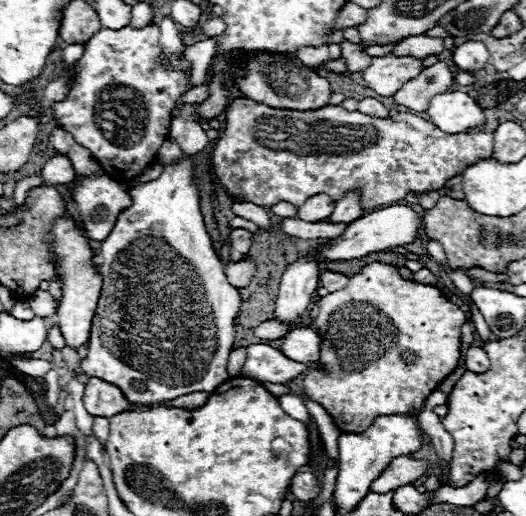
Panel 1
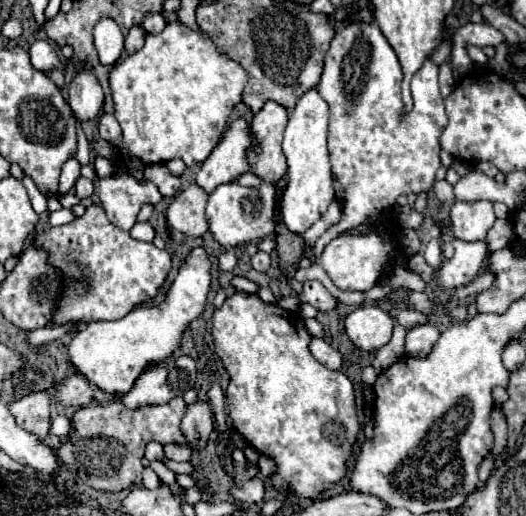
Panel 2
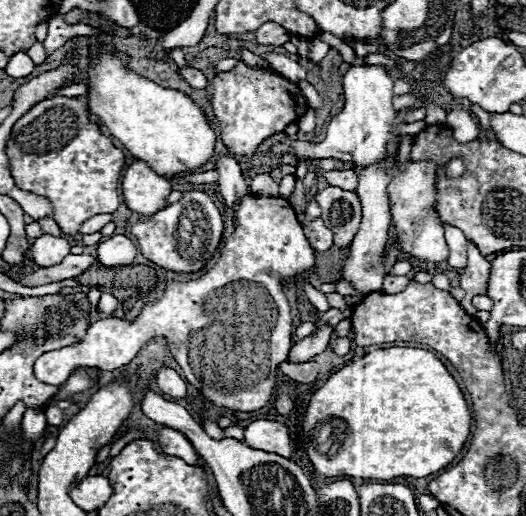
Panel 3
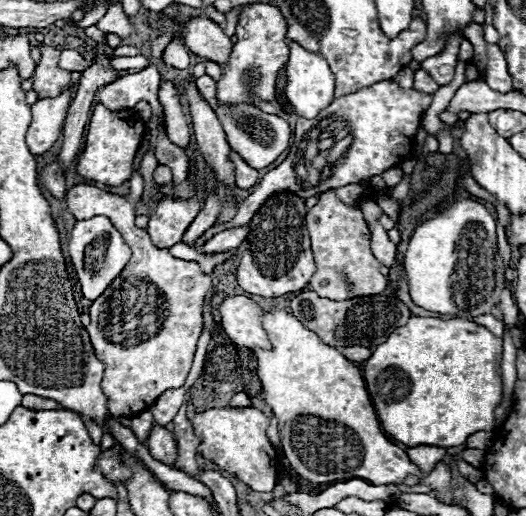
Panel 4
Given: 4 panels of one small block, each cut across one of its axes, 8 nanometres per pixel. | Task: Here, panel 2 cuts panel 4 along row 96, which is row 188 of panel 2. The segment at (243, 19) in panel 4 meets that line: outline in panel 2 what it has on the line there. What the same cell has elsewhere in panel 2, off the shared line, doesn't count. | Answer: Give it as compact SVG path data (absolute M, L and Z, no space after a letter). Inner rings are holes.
M264 182L260 188L244 188L240 184L218 186L210 194L206 206L206 220L210 224L214 240L224 248L234 248L238 244L248 244L270 236L274 232L274 204L276 192L268 182Z

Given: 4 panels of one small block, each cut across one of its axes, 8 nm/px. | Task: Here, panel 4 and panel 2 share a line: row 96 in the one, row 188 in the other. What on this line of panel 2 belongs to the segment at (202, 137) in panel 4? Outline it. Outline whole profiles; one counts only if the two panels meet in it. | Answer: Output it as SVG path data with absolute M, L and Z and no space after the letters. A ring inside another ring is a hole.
M190 184L170 204L166 212L168 224L182 234L202 236L208 230L208 222L204 216L206 202L208 202L208 194L198 184Z

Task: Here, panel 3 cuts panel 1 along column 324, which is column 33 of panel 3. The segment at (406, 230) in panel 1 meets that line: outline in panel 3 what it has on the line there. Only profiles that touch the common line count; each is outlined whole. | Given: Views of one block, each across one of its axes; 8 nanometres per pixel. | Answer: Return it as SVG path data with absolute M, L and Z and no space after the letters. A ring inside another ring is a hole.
M42 234L34 240L30 254L38 266L50 266L50 264L60 264L66 254L70 254L70 242L60 236L50 236Z

